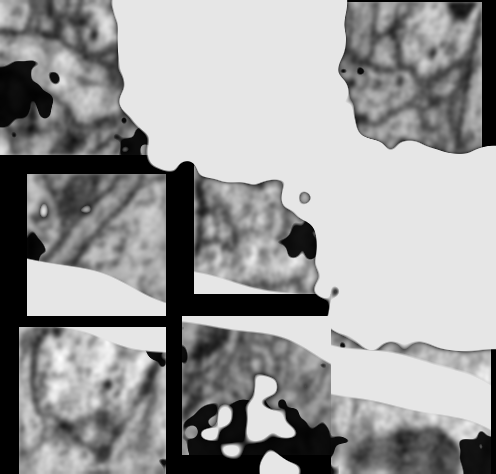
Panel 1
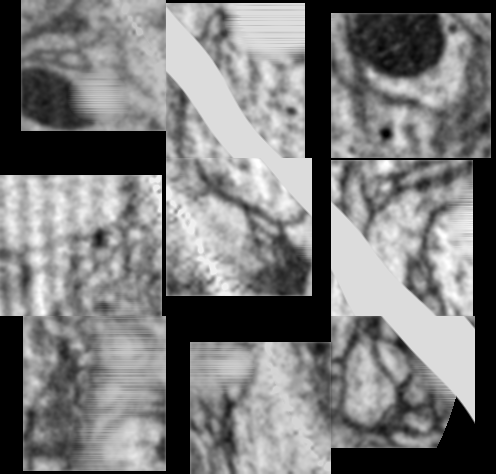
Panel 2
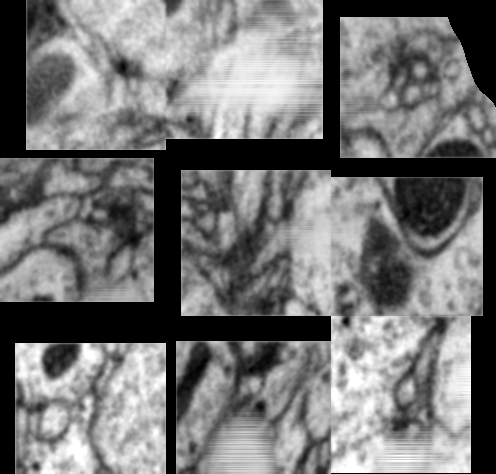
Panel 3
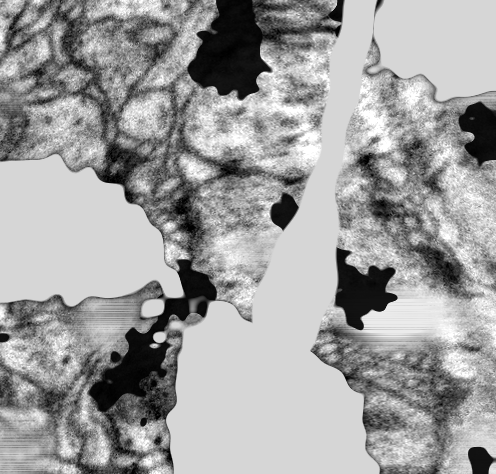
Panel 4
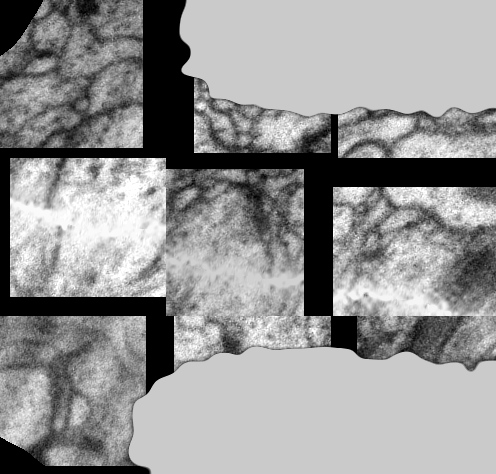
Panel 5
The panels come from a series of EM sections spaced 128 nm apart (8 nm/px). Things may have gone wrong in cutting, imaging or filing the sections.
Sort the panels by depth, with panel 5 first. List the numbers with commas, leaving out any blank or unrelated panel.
5, 4, 1, 2, 3

